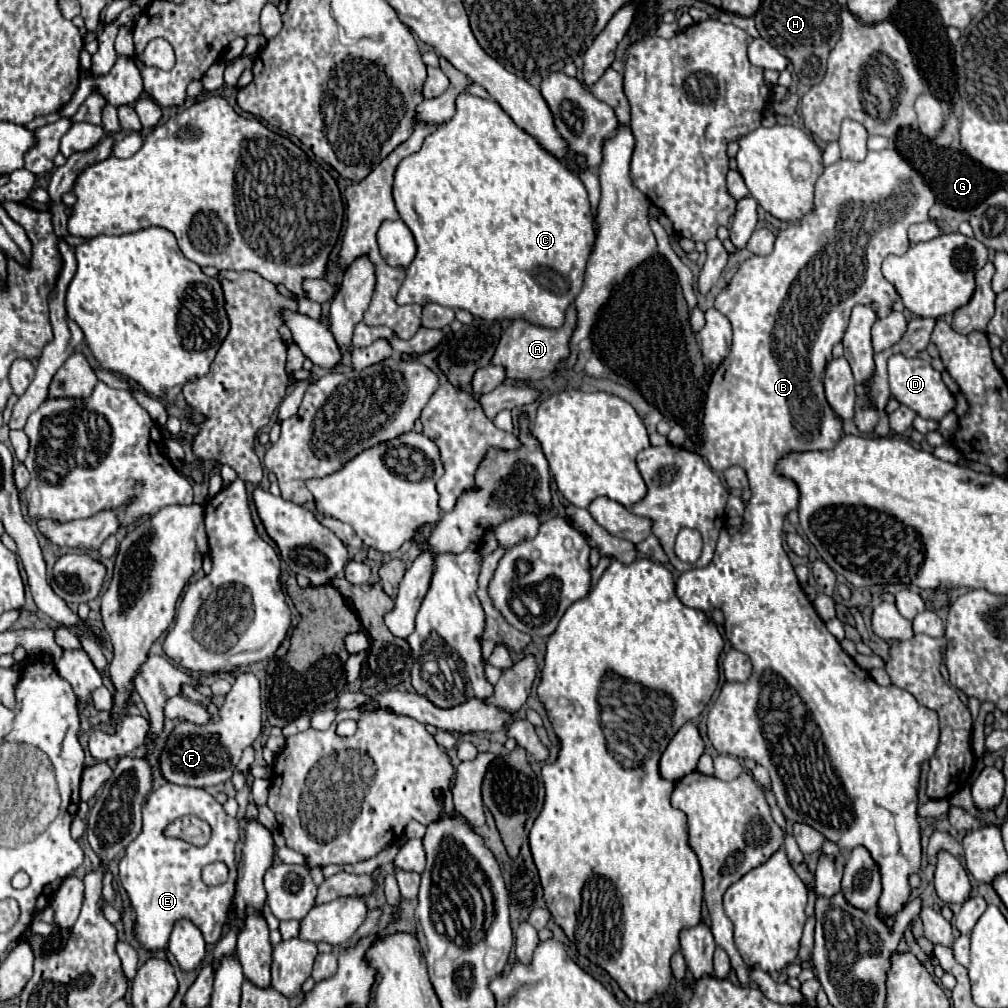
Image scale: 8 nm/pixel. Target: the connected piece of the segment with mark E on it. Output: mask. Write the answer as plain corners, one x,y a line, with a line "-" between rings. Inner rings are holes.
163,784
159,790
153,790
147,796
143,804
143,832
127,846
125,856
119,862
119,878
135,910
133,934
143,950
163,950
169,942
173,924
179,920
191,920
201,930
207,944
215,944
221,938
235,892
237,840
239,820
235,816
229,816
207,790
-
185,814
193,814
213,828
211,838
203,848
163,836
165,826
-
217,860
227,864
229,880
221,886
205,886
205,882
201,880
201,870

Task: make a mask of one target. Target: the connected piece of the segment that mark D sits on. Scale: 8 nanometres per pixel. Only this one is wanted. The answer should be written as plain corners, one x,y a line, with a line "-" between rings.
893,354
887,360
889,370
889,384
891,384
891,396
899,402
915,410
919,416
929,420
941,420
949,410
955,406
955,398
947,390
947,386
941,380
941,374
931,368
927,360
921,358
907,358
903,354

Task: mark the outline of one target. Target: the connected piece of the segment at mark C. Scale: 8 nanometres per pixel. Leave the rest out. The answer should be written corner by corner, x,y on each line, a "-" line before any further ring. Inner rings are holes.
461,92
455,100
457,112
451,120
439,124
435,132
431,132
421,150
403,158
395,170
395,184
393,184
393,200
399,210
399,218
409,226
409,230
415,236
417,242
417,256
407,268
407,276
399,288
397,294
397,304
425,304
425,302
437,302
441,306
453,308
453,310
469,310
475,318
483,320
515,320
515,318
525,318
537,326
545,328
559,328
565,320
565,310
567,306
577,298
583,286
583,272
585,264
589,260
591,244
595,240
593,226
591,226
591,208
589,208
589,198
583,182
579,180
577,174
567,170
555,156
545,152
539,142
523,132
501,108
497,102
473,96
469,92

